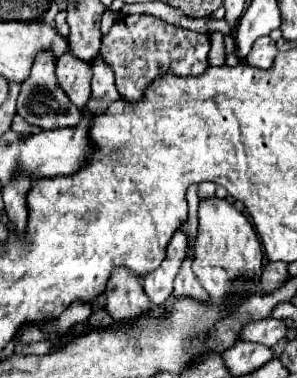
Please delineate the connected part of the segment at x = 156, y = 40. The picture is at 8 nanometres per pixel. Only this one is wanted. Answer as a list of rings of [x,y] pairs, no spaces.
[[[124,16],[120,20],[114,22],[114,26],[110,28],[108,34],[102,36],[102,46],[100,46],[100,56],[110,64],[110,68],[114,70],[116,76],[116,88],[120,92],[120,96],[126,102],[138,102],[148,86],[148,82],[152,82],[156,76],[160,76],[162,72],[174,72],[178,76],[198,76],[208,68],[208,50],[210,50],[210,36],[206,34],[198,34],[186,28],[176,28],[172,24],[168,24],[166,20],[154,18],[154,16]]]

